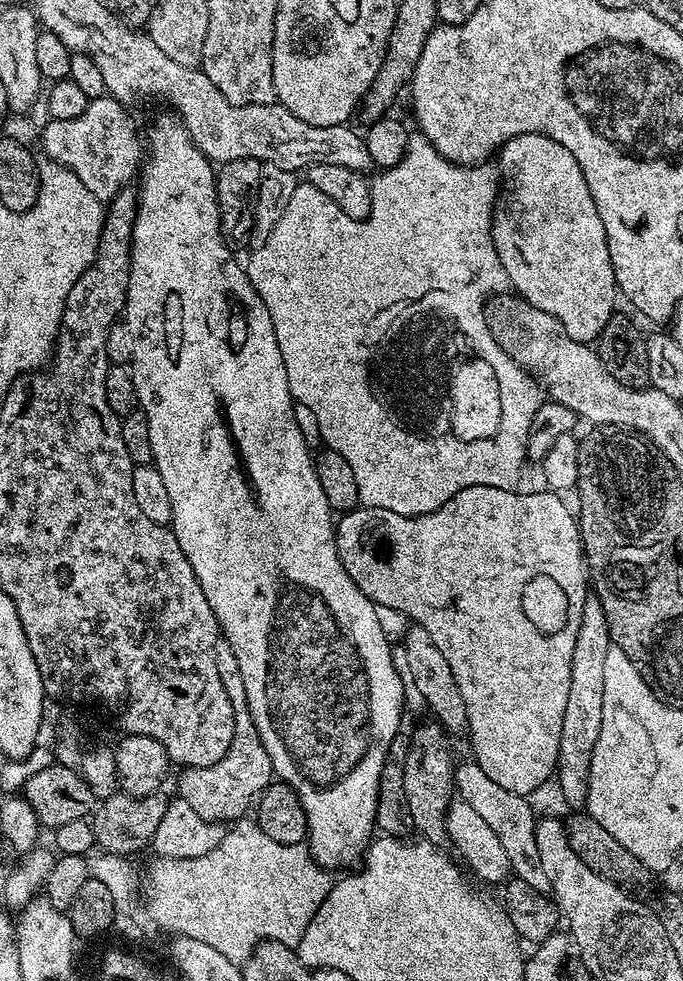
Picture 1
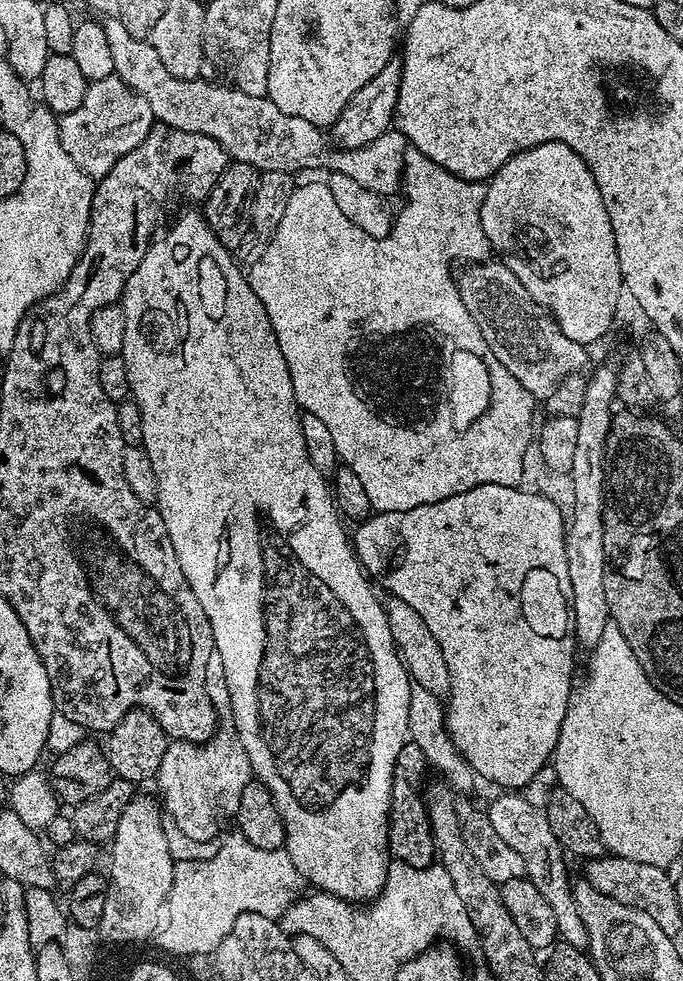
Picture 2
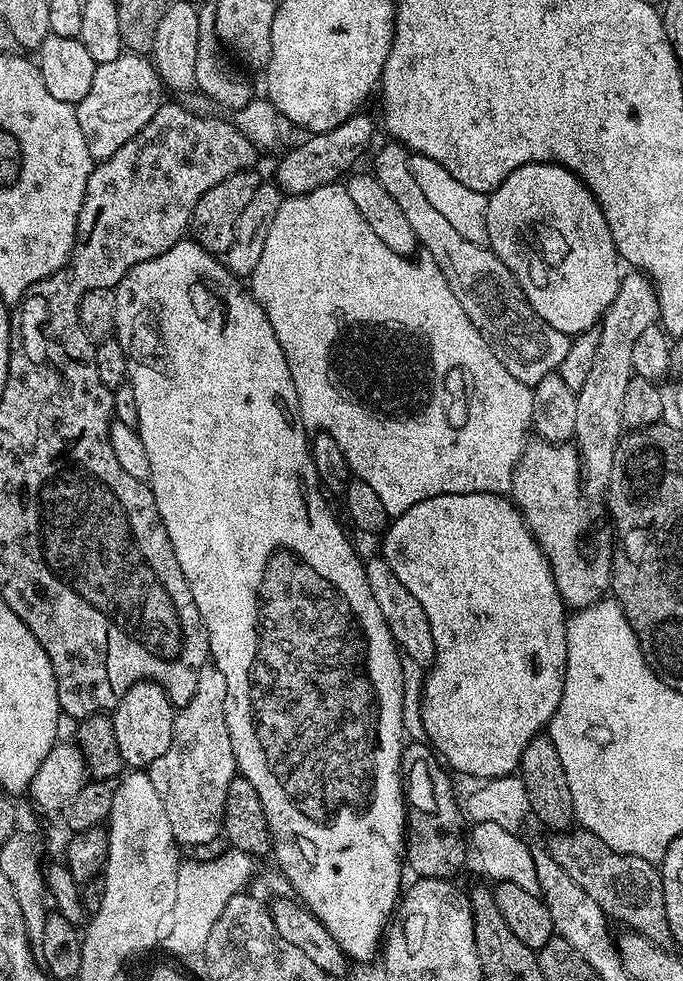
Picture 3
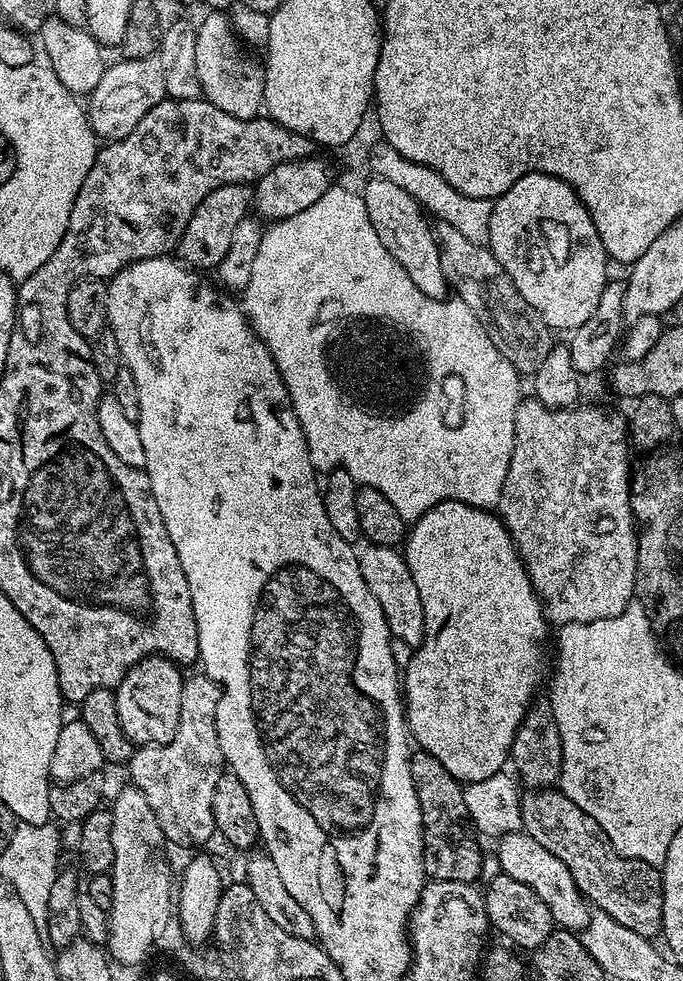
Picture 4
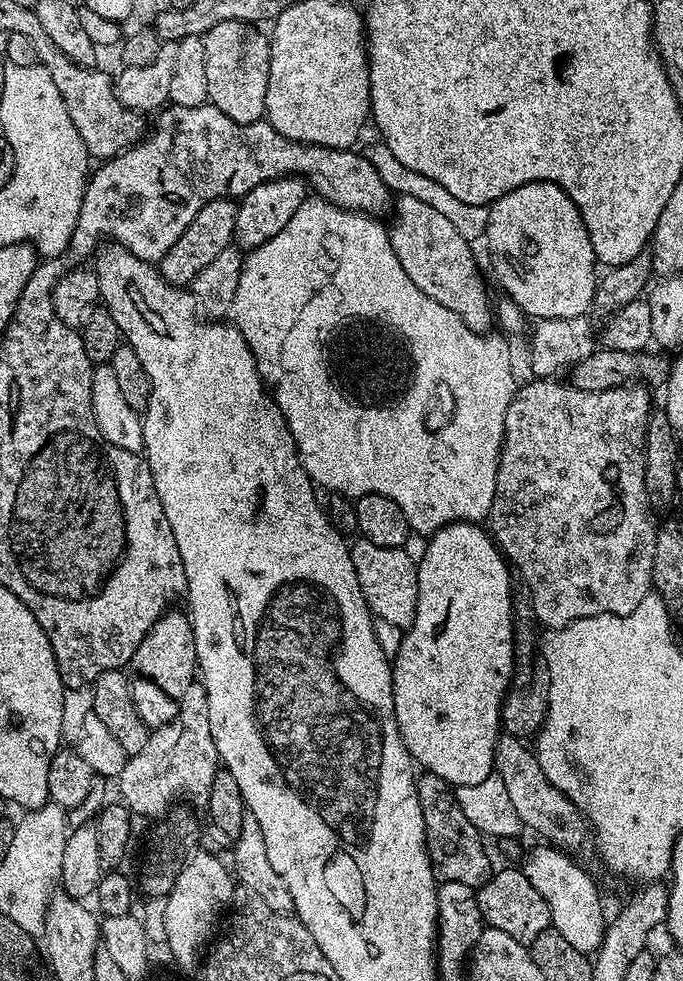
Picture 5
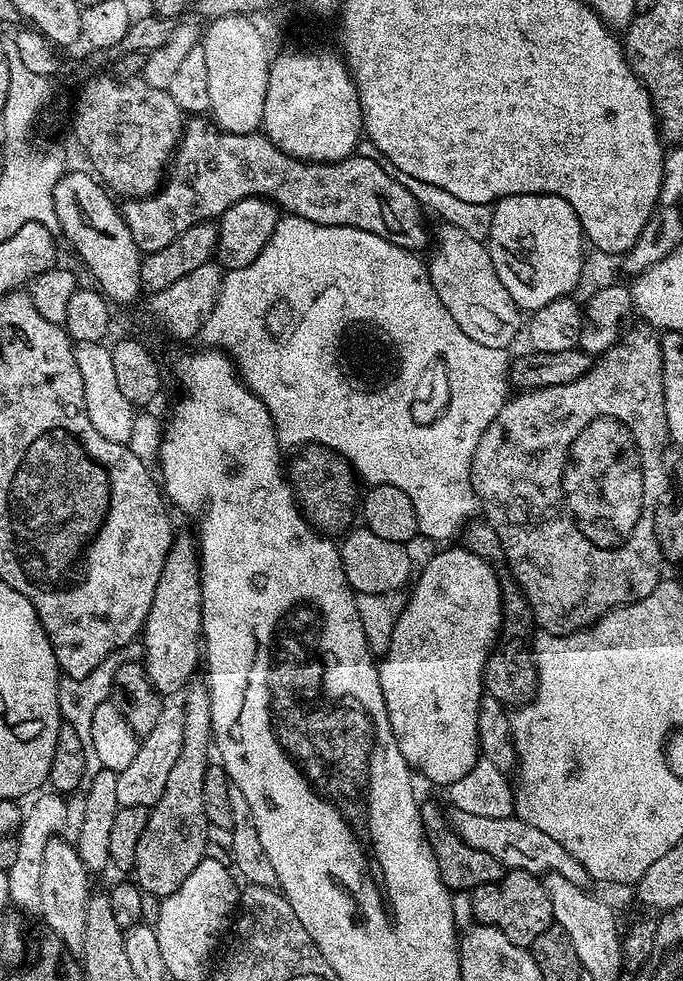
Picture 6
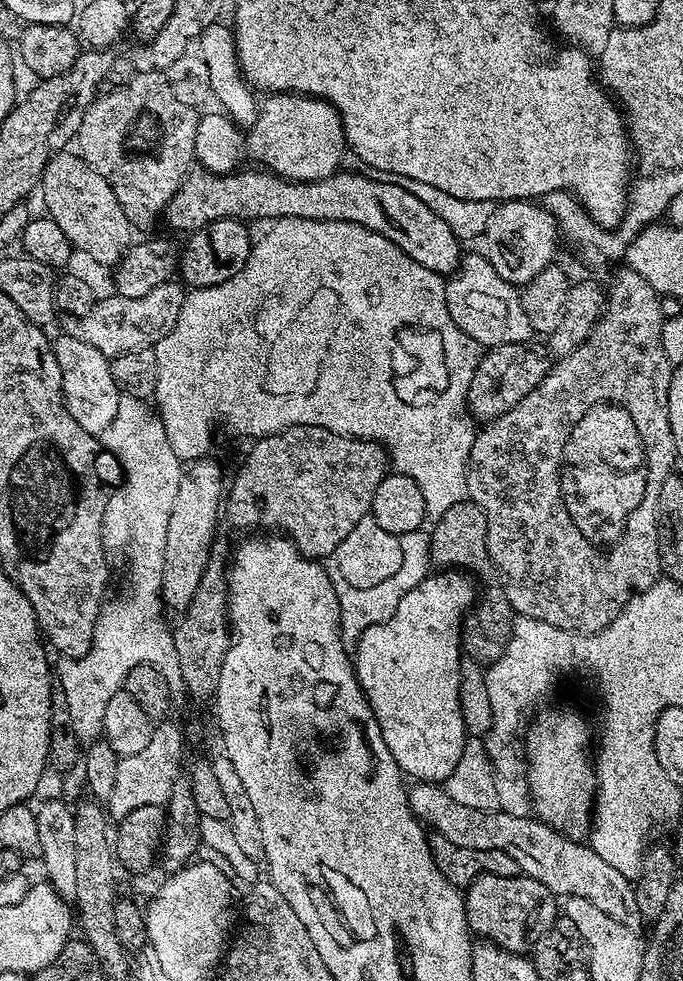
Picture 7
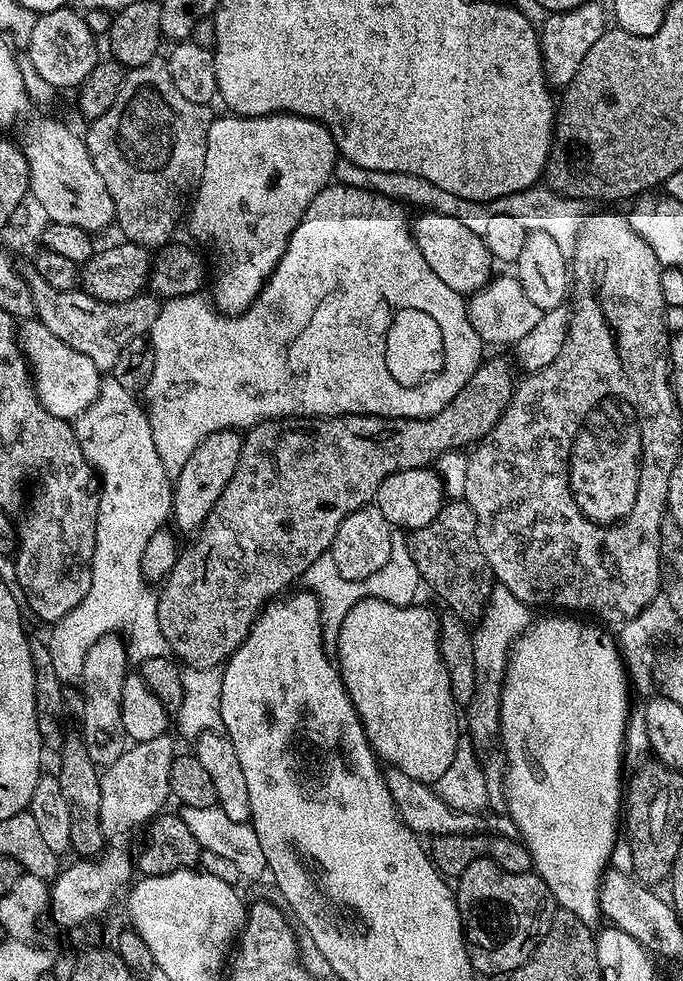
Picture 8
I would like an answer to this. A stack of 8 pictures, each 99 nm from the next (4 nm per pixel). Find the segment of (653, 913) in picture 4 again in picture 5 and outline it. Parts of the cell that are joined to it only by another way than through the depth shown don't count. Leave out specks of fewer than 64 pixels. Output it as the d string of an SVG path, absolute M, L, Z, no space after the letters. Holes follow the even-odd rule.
M501 735L496 742L495 775L502 778L521 825L541 836L541 841L565 850L570 854L589 843L590 825L583 812L570 802L560 790L554 787L550 778L542 774L542 766L536 761L535 751L516 736Z

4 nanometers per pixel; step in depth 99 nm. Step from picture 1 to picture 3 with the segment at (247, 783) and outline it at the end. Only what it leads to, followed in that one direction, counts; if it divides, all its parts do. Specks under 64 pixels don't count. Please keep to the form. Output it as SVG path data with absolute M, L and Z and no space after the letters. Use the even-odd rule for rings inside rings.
M211 662L204 664L202 674L198 674L198 688L194 690L194 696L176 713L170 750L166 750L166 754L162 754L162 758L155 760L146 770L158 797L162 800L163 809L166 810L173 838L180 846L208 843L221 835L224 826L226 790L230 788L232 779L238 775L234 746L230 746L230 730L226 730L224 707L227 693L228 683L222 670L218 670Z

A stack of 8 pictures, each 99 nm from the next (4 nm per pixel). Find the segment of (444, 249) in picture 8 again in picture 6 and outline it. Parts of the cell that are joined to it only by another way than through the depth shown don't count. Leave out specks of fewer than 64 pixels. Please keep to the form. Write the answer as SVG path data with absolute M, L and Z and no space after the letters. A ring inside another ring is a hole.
M192 118L184 125L184 135L180 138L176 153L172 155L163 185L150 196L125 199L122 211L128 233L144 254L162 250L162 246L170 246L170 242L180 239L181 234L190 230L190 226L201 224L203 220L215 221L226 210L230 210L234 202L255 196L271 200L281 213L289 216L306 218L322 226L350 226L366 230L366 234L378 234L394 246L419 253L420 248L427 249L430 244L430 228L428 232L428 224L424 221L425 209L405 186L393 178L391 171L385 168L384 172L383 167L385 165L380 160L371 160L357 154L329 164L313 164L311 160L287 156L263 131L228 133L221 131L211 119Z

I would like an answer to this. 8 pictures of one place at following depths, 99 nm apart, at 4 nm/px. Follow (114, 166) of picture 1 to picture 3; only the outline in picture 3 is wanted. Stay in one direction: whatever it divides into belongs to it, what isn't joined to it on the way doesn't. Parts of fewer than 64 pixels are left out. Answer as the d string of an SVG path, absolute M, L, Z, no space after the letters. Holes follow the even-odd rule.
M123 54L112 62L96 65L89 93L75 105L78 126L82 128L82 138L86 138L93 161L105 160L114 150L122 150L154 118L162 103L160 92L160 75L147 55Z

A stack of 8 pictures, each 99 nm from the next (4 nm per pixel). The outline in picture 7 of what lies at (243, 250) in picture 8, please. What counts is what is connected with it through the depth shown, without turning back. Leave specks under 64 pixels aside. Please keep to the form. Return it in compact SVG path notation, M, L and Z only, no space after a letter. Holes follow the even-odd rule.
M277 92L269 95L268 100L259 105L257 120L247 129L245 138L242 128L223 111L203 113L198 122L198 134L194 134L194 150L196 160L201 169L221 174L232 174L241 167L240 159L244 151L248 151L249 161L263 166L267 171L283 176L285 180L321 180L332 176L343 165L346 141L344 139L344 126L338 110L332 104L321 100L318 96L297 94L294 92Z

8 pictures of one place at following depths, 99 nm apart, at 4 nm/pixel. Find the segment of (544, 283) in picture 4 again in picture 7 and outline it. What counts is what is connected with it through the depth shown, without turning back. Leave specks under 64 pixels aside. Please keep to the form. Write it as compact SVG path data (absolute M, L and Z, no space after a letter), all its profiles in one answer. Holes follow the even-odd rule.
M506 200L496 204L482 237L483 251L488 261L506 282L523 286L542 270L553 267L555 238L558 229L555 218L539 203L530 200Z

